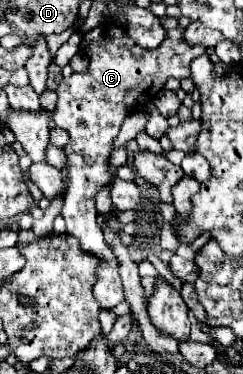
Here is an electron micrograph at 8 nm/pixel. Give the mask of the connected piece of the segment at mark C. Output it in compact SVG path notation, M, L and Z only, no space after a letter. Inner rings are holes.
M160 18L166 36L162 44L154 50L140 48L128 34L112 22L102 22L94 30L82 34L82 50L88 56L88 69L84 73L73 73L58 86L58 104L54 110L56 126L70 134L70 144L66 146L68 156L68 192L64 196L62 216L66 220L66 232L76 236L80 248L98 260L104 260L96 270L94 298L100 308L114 308L124 300L124 288L118 272L118 258L112 246L104 240L102 228L96 224L94 198L98 190L112 182L108 170L108 158L112 154L112 142L120 132L124 118L142 104L154 100L154 96L164 88L168 78L190 78L192 58L206 52L202 44L188 44L184 40L184 28L176 18ZM98 128L98 134L92 134Z

